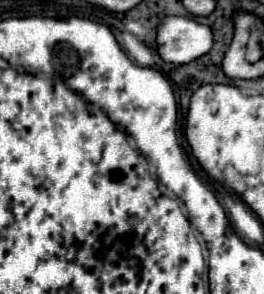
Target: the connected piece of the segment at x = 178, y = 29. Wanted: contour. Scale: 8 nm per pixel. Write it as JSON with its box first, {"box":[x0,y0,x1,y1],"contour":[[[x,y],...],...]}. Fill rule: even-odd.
{"box":[158,17,212,63],"contour":[[[166,17],[158,27],[158,53],[168,63],[190,63],[212,49],[212,29],[188,17]]]}

